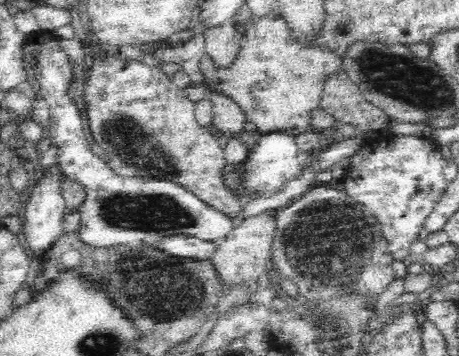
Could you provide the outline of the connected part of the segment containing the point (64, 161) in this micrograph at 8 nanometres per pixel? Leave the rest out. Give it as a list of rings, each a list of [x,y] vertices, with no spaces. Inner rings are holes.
[[[38,30],[31,33],[28,39],[24,42],[21,52],[27,67],[33,71],[38,85],[40,85],[39,95],[44,96],[48,101],[50,109],[50,121],[49,130],[52,138],[52,144],[58,147],[59,157],[58,165],[61,167],[65,180],[78,180],[86,186],[86,201],[78,206],[78,215],[80,219],[79,227],[81,228],[81,239],[85,241],[87,245],[98,246],[110,246],[118,245],[134,245],[134,243],[144,242],[147,244],[156,244],[162,242],[166,237],[170,235],[190,235],[198,239],[206,239],[207,241],[219,242],[223,237],[226,237],[235,225],[238,225],[246,217],[262,213],[263,211],[276,211],[284,208],[288,203],[291,203],[295,198],[298,198],[309,189],[313,184],[313,177],[315,172],[320,172],[329,169],[332,161],[341,161],[344,158],[352,157],[356,153],[356,149],[352,149],[350,143],[346,145],[340,145],[338,153],[336,149],[330,151],[327,149],[323,151],[324,159],[322,159],[322,153],[317,157],[319,163],[315,166],[304,168],[297,176],[294,176],[290,181],[287,181],[282,189],[279,189],[274,195],[266,198],[246,199],[242,202],[240,211],[235,216],[230,216],[226,212],[218,210],[206,204],[204,200],[198,198],[192,192],[186,188],[180,187],[177,183],[166,181],[162,179],[154,178],[138,178],[128,177],[122,178],[120,175],[114,174],[114,171],[107,166],[106,160],[103,157],[94,155],[88,148],[88,139],[86,139],[86,131],[84,131],[84,111],[82,107],[77,105],[75,99],[75,90],[70,85],[74,81],[74,72],[72,69],[79,69],[76,63],[70,60],[68,52],[64,50],[62,41],[53,30]]]

